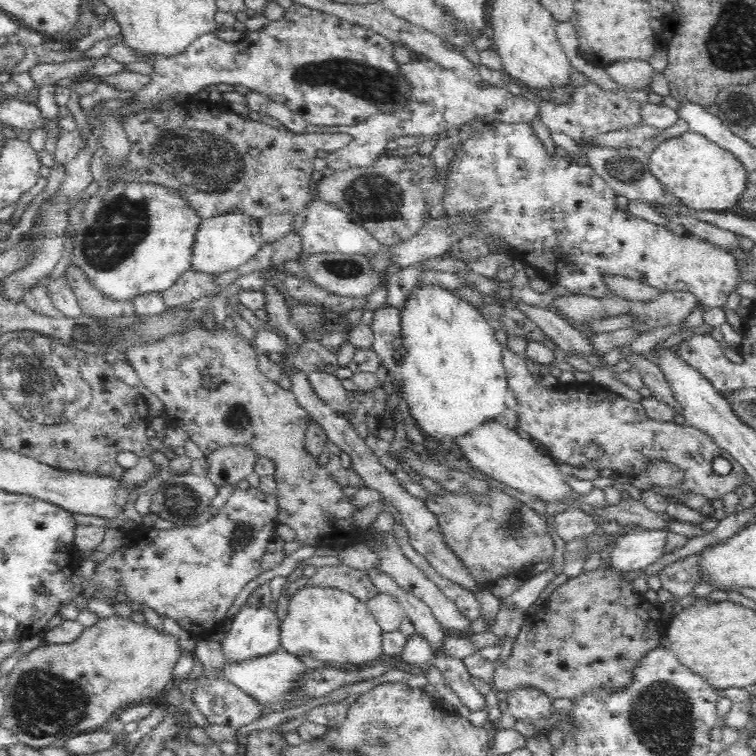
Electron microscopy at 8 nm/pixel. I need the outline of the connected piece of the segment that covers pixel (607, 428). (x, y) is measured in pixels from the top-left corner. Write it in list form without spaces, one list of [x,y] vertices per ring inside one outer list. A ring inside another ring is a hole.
[[[504,348],[502,364],[508,375],[507,408],[516,412],[520,430],[525,430],[546,448],[546,454],[556,461],[573,467],[595,470],[613,470],[613,474],[624,474],[630,479],[643,478],[644,472],[657,467],[678,468],[685,481],[679,487],[659,487],[654,489],[659,495],[671,501],[686,492],[694,492],[717,504],[718,499],[728,492],[736,492],[740,486],[751,482],[746,469],[705,432],[688,424],[674,421],[654,420],[647,415],[641,402],[633,402],[614,391],[595,386],[593,382],[577,388],[558,392],[539,386],[532,380],[526,357]],[[595,440],[604,446],[606,456],[600,460],[590,460],[582,455],[584,444]],[[716,458],[726,458],[733,466],[727,475],[718,475],[712,469]]]

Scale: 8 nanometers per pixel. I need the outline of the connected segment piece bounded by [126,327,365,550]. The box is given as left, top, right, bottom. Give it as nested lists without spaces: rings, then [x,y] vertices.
[[[222,327],[222,329],[215,329],[214,331],[208,331],[206,329],[192,329],[184,334],[174,335],[157,343],[148,343],[142,346],[133,346],[127,353],[127,361],[132,364],[136,369],[136,372],[140,375],[142,382],[164,403],[167,411],[167,421],[169,426],[174,428],[183,428],[186,432],[194,432],[200,428],[200,434],[198,436],[189,436],[189,439],[194,441],[199,448],[207,455],[213,450],[223,446],[230,445],[242,445],[250,447],[256,456],[268,458],[274,463],[273,476],[277,483],[277,499],[280,502],[280,523],[282,525],[288,525],[296,533],[296,539],[294,541],[304,546],[312,546],[312,548],[332,548],[335,550],[342,549],[343,547],[350,547],[363,543],[364,531],[362,528],[358,528],[354,525],[354,514],[360,510],[358,506],[352,504],[352,496],[346,496],[344,494],[344,486],[338,484],[334,478],[332,478],[332,469],[330,467],[322,468],[318,464],[318,456],[314,452],[311,452],[310,448],[307,448],[306,433],[307,428],[312,420],[308,411],[299,403],[296,398],[295,392],[290,388],[286,389],[277,381],[270,380],[263,372],[259,369],[258,352],[254,350],[254,347],[246,342],[242,336],[236,334],[236,332],[230,331]]]

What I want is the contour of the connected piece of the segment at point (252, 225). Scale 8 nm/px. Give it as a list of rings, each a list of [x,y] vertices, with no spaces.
[[[222,215],[201,219],[190,248],[188,268],[196,274],[218,276],[247,266],[264,245],[258,219],[244,215]]]

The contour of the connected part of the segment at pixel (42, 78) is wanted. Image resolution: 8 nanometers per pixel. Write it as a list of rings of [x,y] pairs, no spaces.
[[[80,59],[79,61],[66,61],[65,63],[38,64],[30,69],[29,73],[36,90],[39,90],[46,84],[53,85],[64,78],[84,74],[83,72],[91,67],[93,62],[93,59]]]

